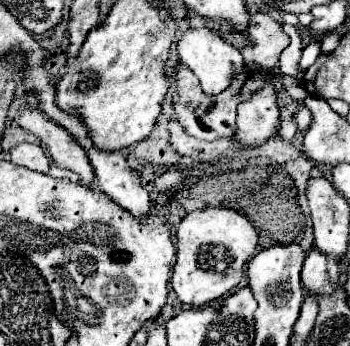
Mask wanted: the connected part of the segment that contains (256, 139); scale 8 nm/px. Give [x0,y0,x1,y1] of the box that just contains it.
[234,83,280,147]

